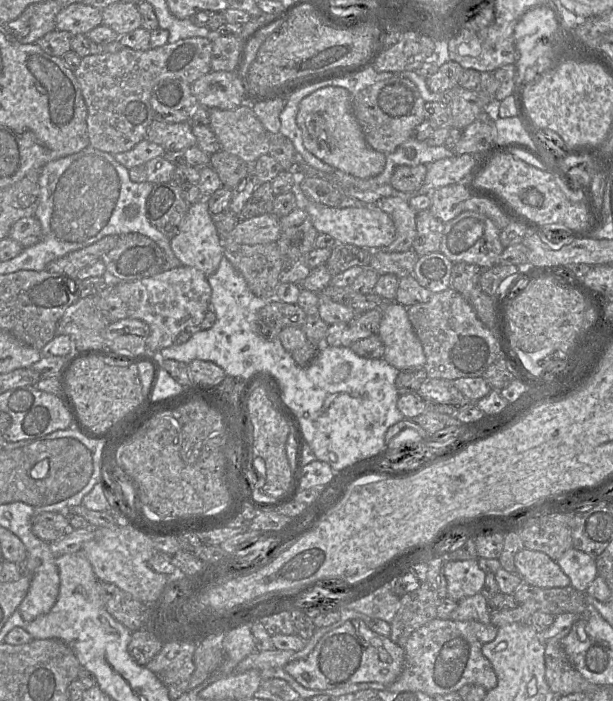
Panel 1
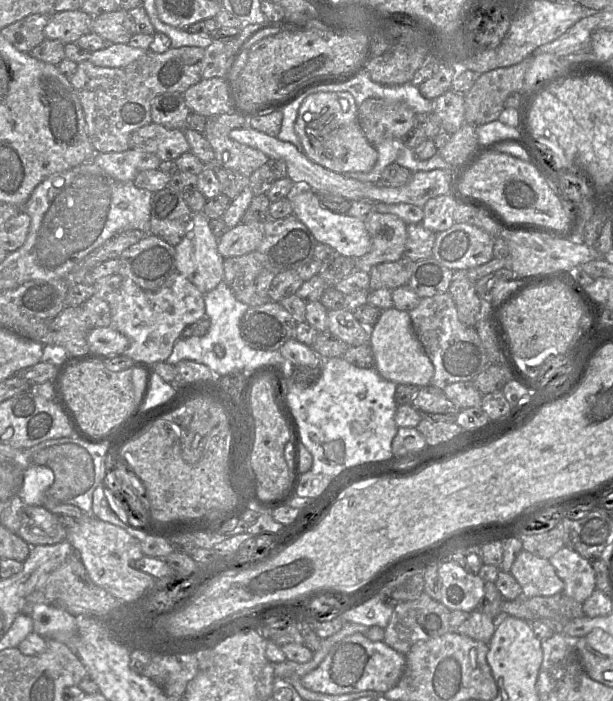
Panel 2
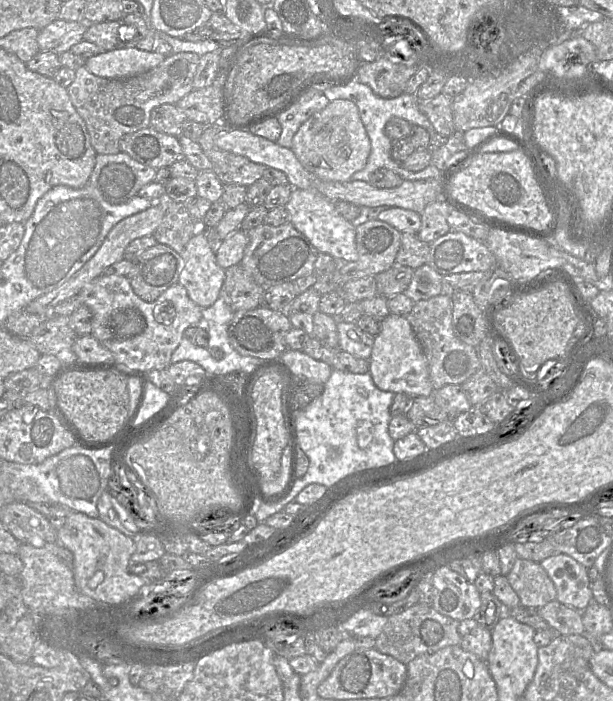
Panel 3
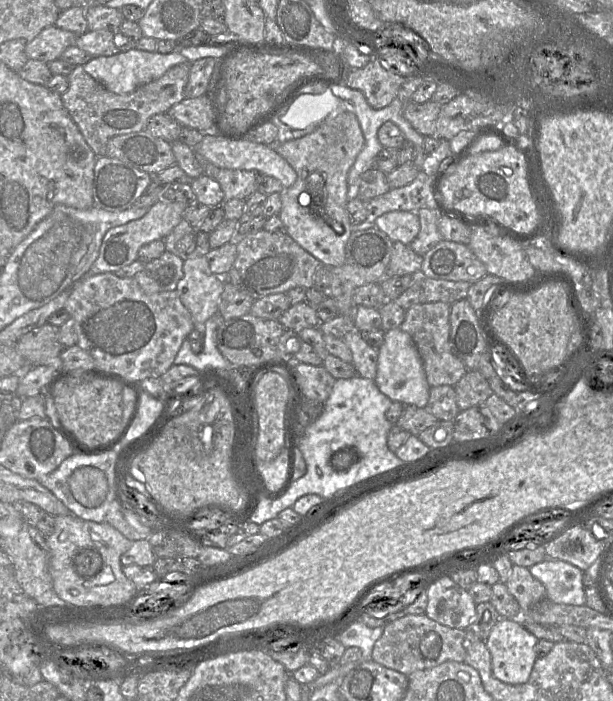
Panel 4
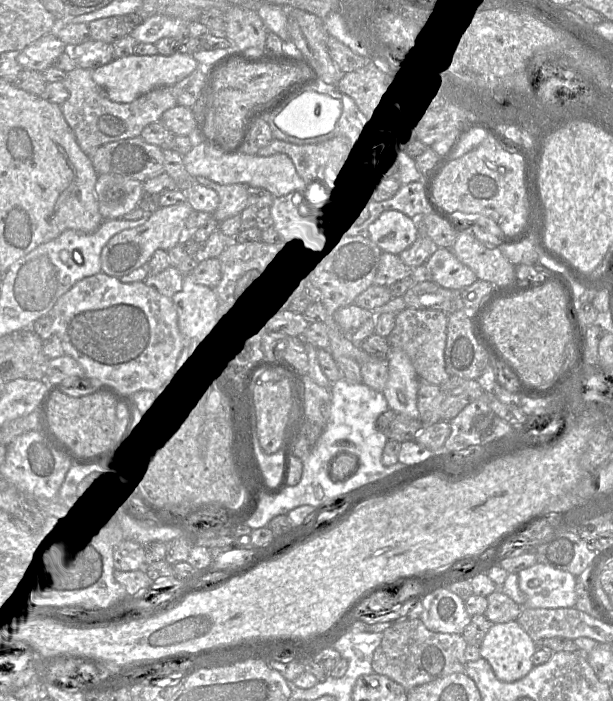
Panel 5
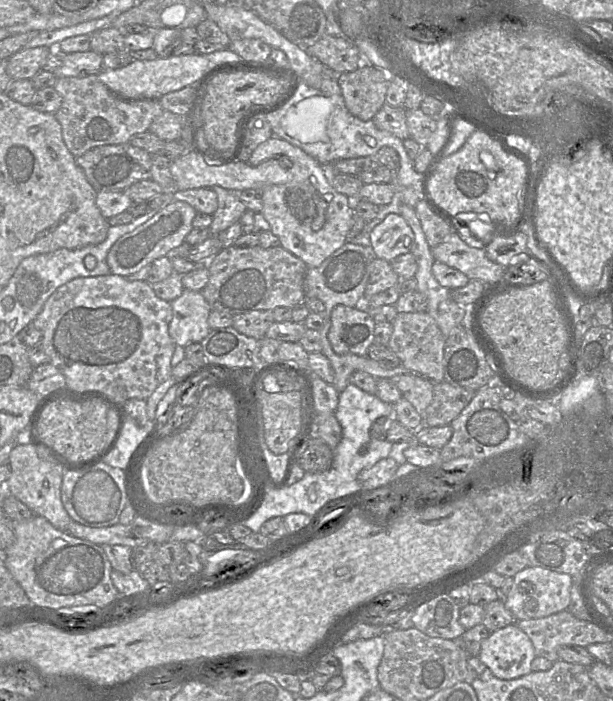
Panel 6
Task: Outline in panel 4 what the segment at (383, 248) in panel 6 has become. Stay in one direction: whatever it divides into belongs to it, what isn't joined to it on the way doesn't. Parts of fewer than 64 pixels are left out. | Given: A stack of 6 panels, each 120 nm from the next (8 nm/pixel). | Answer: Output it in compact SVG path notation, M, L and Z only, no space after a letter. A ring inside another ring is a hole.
M389 211L376 219L375 225L393 242L410 245L420 231L420 219L417 212Z

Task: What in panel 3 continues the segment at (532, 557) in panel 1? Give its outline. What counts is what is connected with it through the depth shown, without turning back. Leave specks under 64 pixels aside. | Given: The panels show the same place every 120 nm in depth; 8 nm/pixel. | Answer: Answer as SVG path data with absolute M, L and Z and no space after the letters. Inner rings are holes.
M518 557L507 579L525 607L539 609L556 600L556 588L540 563Z

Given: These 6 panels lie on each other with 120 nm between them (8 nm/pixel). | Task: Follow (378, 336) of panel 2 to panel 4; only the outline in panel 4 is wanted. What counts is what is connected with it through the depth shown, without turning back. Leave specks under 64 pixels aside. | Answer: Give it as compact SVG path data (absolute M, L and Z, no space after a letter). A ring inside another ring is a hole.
M400 328L384 332L383 343L378 348L377 372L374 382L391 401L420 408L428 403L431 387L426 380L421 356L411 336Z

